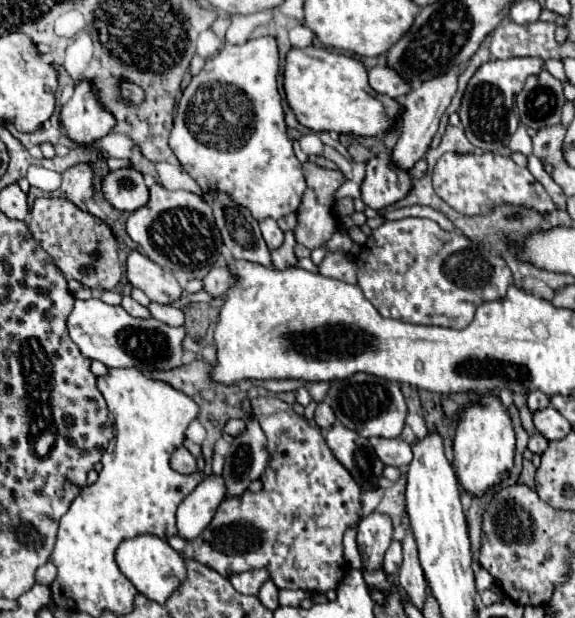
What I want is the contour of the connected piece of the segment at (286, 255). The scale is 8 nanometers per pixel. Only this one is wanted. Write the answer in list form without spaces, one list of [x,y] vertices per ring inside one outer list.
[[[286,232],[284,234],[284,244],[276,250],[270,250],[270,258],[272,258],[272,266],[274,268],[290,268],[296,266],[296,256],[294,256],[294,234]]]

